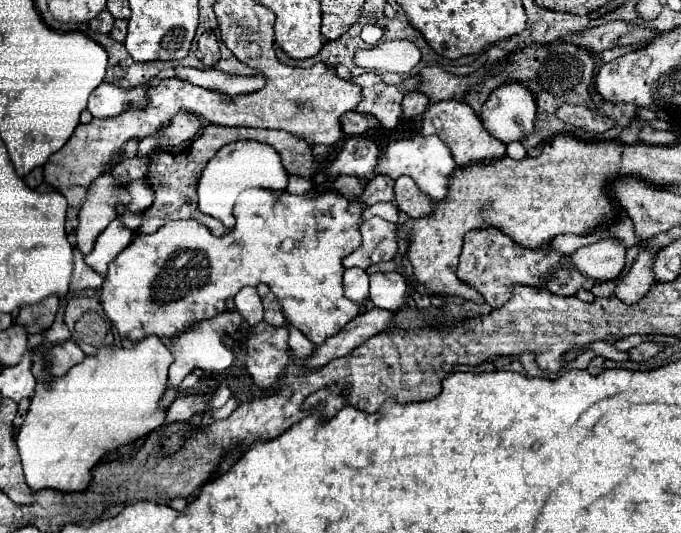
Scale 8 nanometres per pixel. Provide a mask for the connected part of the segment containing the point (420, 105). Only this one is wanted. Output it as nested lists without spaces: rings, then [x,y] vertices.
[[[408,92],[402,100],[402,116],[406,118],[420,116],[426,106],[428,106],[428,98],[422,92]]]

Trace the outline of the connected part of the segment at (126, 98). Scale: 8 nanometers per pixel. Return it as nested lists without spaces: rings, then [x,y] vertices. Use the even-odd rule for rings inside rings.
[[[102,82],[88,100],[88,110],[94,118],[114,118],[128,108],[146,108],[148,106],[148,84],[134,88],[120,88],[108,82]]]

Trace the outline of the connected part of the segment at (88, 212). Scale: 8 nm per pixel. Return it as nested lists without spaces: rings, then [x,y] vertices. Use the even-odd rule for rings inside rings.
[[[102,174],[92,184],[92,190],[86,192],[84,204],[78,212],[78,228],[76,228],[76,248],[82,256],[90,254],[100,232],[118,216],[118,206],[130,204],[130,194],[124,186],[120,186],[112,174]]]

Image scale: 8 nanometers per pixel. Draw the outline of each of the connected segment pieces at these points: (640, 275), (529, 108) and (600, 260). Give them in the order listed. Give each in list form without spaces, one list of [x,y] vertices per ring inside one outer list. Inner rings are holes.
[[[644,248],[636,256],[630,272],[626,276],[622,276],[616,284],[616,288],[614,288],[614,296],[618,300],[632,306],[648,294],[648,290],[656,284],[656,278],[654,278],[654,272],[652,272],[654,258],[656,258],[656,252],[652,248]]]
[[[520,82],[496,88],[496,106],[492,104],[492,98],[482,106],[482,124],[504,144],[518,142],[532,134],[534,120],[536,100],[532,92]]]
[[[600,240],[596,244],[576,250],[564,266],[574,264],[582,274],[604,282],[614,280],[620,274],[620,270],[624,268],[624,254],[626,248],[620,242]]]

